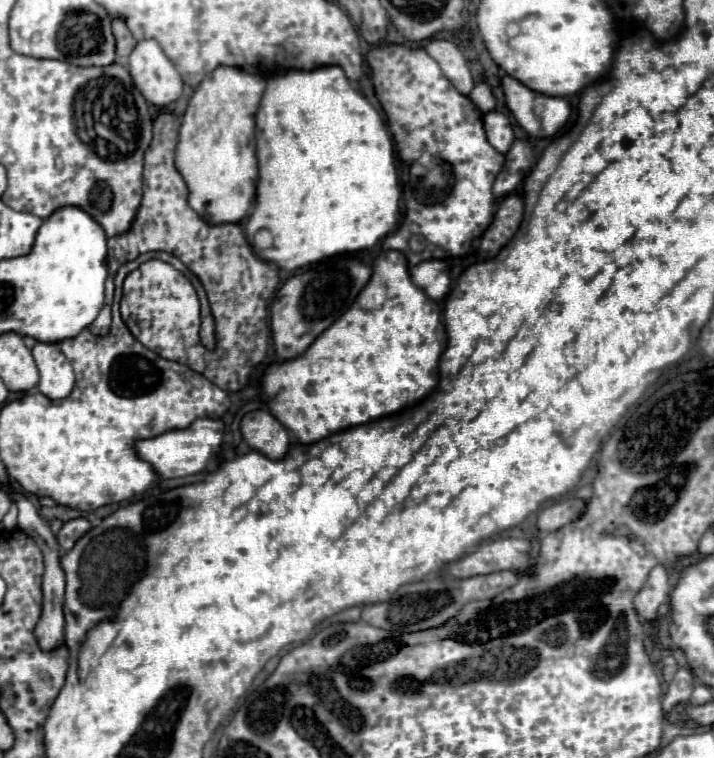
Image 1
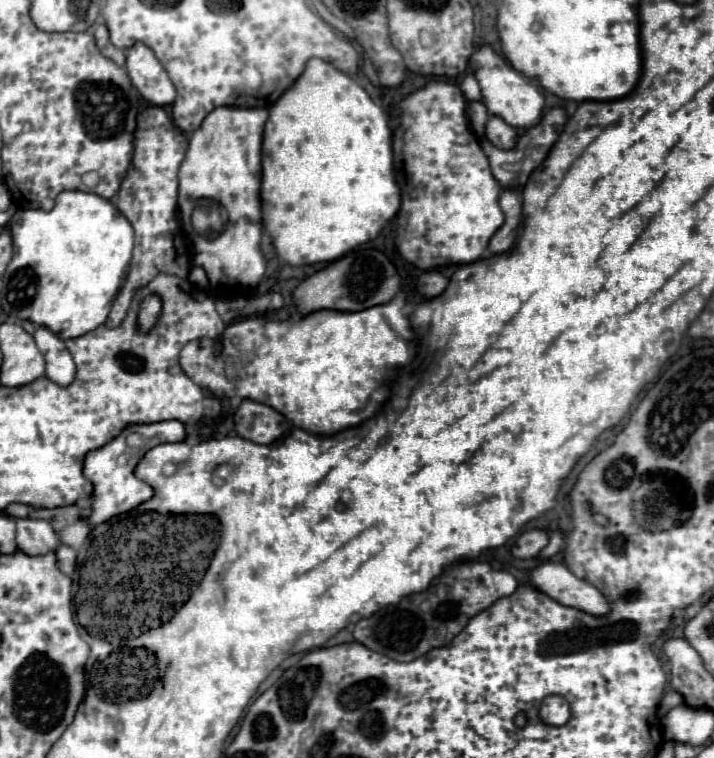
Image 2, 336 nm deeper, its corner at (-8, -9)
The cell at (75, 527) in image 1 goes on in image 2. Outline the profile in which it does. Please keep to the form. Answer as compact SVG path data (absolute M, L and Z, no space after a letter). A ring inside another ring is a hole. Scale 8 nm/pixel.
M60 546L56 550L56 558L58 558L58 568L64 572L64 574L72 574L74 568L76 568L76 550L70 548L70 546Z

